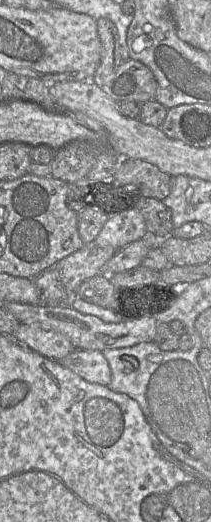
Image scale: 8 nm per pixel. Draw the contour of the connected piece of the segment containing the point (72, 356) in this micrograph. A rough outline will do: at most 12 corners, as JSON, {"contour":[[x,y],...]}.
{"contour":[[74,349],[58,362],[104,386],[111,369],[101,351]]}

